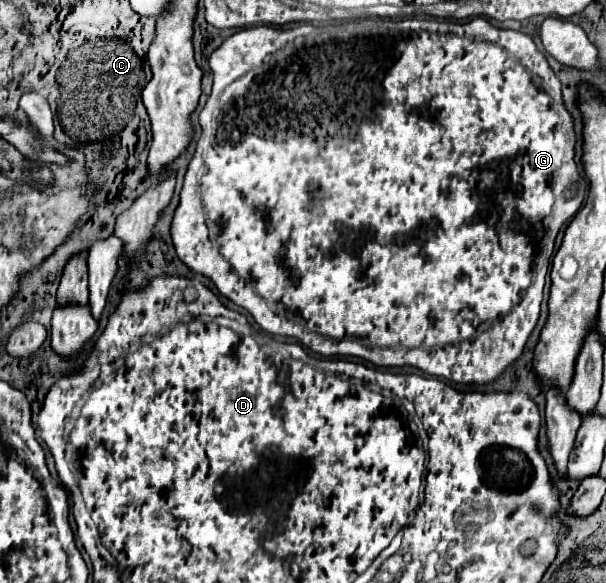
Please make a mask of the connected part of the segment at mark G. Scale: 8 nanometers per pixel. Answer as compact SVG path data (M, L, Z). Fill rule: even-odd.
M405 18L401 22L383 22L383 20L361 20L361 22L345 22L335 26L313 26L313 24L297 24L293 28L273 28L273 26L253 26L229 36L209 58L209 68L213 72L213 92L205 110L201 112L201 138L197 140L197 150L193 160L189 162L189 170L185 174L183 190L179 196L179 206L173 214L171 238L177 250L177 256L193 270L203 276L209 276L217 290L233 300L237 306L251 312L255 322L279 336L297 338L305 348L321 354L321 356L357 356L375 366L415 366L427 374L459 382L459 384L487 384L495 380L521 352L523 346L533 332L539 320L539 306L543 298L543 284L549 266L549 258L553 254L555 236L559 228L571 220L583 206L587 194L587 180L581 178L579 169L574 161L575 138L571 128L571 116L563 106L561 100L561 82L557 80L555 72L547 64L547 58L537 50L531 36L515 30L503 30L489 24L485 18L473 18L463 24L455 22L439 22L439 20L419 20L419 18ZM205 112L211 112L209 120L205 122Z

